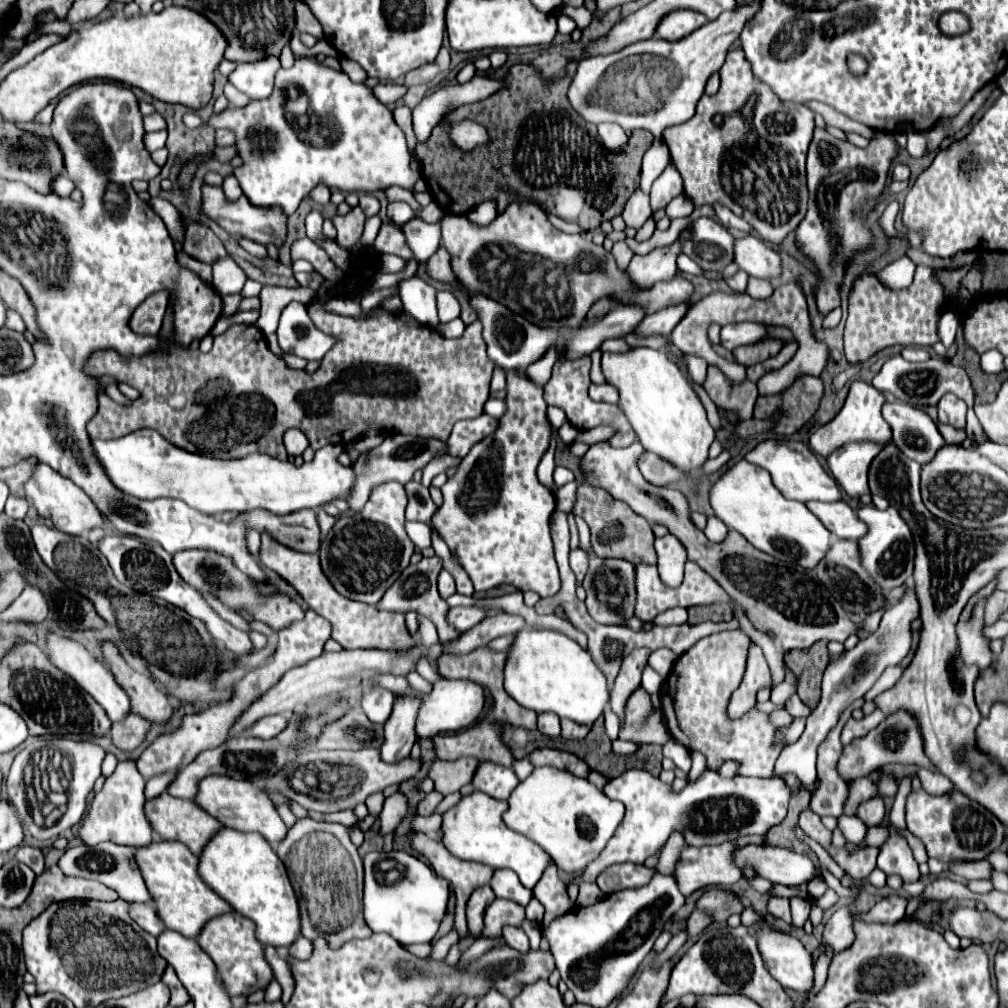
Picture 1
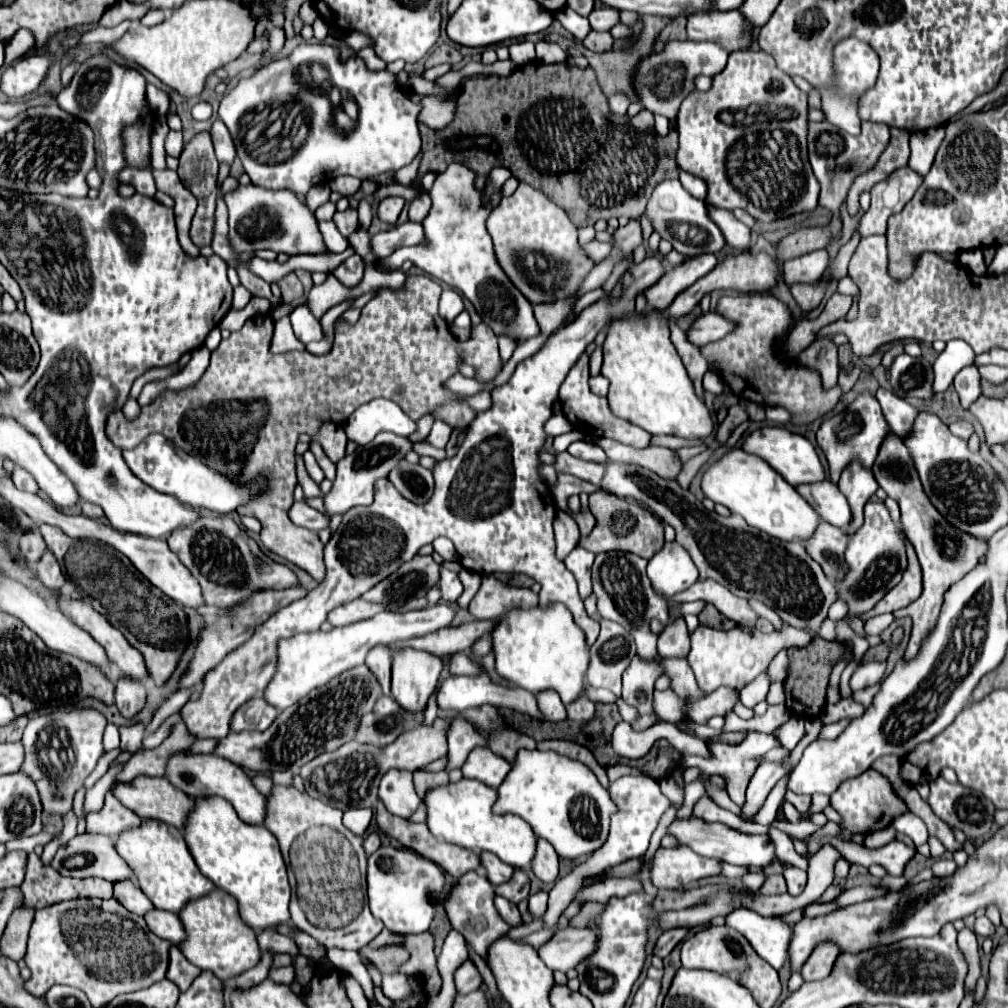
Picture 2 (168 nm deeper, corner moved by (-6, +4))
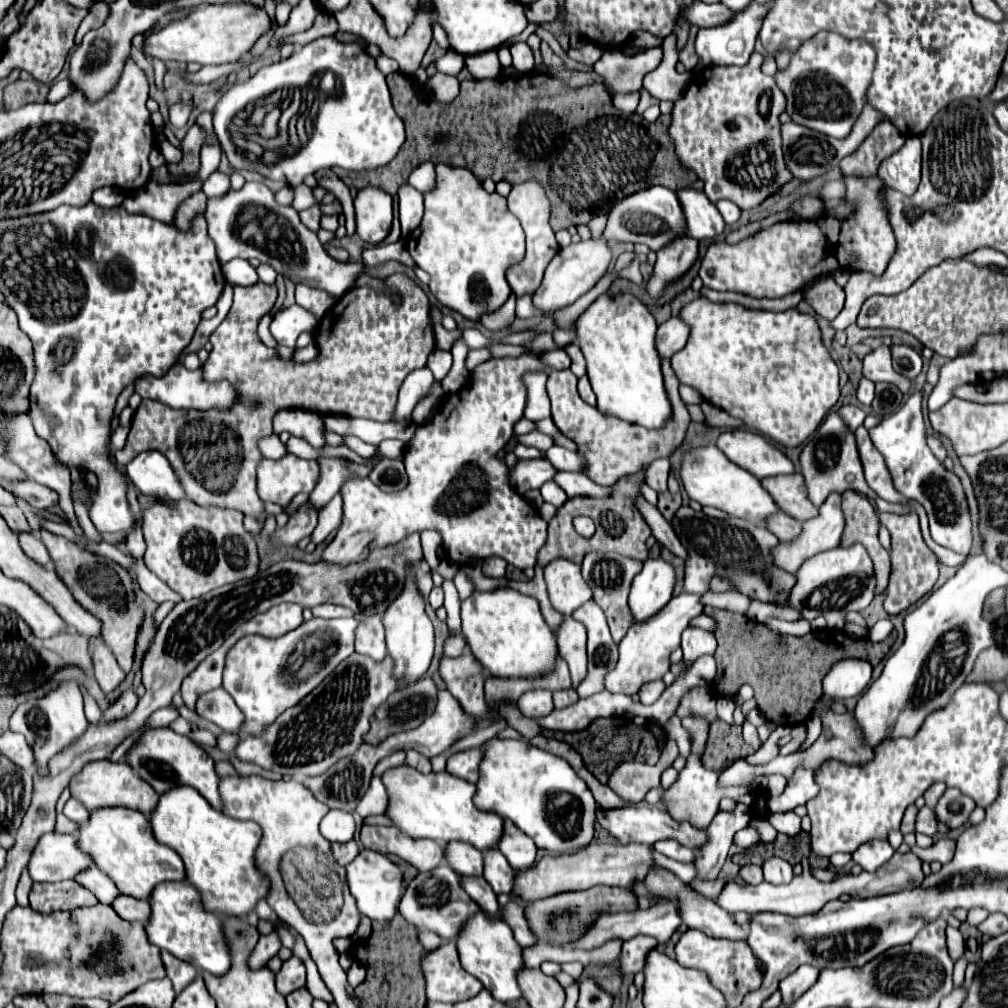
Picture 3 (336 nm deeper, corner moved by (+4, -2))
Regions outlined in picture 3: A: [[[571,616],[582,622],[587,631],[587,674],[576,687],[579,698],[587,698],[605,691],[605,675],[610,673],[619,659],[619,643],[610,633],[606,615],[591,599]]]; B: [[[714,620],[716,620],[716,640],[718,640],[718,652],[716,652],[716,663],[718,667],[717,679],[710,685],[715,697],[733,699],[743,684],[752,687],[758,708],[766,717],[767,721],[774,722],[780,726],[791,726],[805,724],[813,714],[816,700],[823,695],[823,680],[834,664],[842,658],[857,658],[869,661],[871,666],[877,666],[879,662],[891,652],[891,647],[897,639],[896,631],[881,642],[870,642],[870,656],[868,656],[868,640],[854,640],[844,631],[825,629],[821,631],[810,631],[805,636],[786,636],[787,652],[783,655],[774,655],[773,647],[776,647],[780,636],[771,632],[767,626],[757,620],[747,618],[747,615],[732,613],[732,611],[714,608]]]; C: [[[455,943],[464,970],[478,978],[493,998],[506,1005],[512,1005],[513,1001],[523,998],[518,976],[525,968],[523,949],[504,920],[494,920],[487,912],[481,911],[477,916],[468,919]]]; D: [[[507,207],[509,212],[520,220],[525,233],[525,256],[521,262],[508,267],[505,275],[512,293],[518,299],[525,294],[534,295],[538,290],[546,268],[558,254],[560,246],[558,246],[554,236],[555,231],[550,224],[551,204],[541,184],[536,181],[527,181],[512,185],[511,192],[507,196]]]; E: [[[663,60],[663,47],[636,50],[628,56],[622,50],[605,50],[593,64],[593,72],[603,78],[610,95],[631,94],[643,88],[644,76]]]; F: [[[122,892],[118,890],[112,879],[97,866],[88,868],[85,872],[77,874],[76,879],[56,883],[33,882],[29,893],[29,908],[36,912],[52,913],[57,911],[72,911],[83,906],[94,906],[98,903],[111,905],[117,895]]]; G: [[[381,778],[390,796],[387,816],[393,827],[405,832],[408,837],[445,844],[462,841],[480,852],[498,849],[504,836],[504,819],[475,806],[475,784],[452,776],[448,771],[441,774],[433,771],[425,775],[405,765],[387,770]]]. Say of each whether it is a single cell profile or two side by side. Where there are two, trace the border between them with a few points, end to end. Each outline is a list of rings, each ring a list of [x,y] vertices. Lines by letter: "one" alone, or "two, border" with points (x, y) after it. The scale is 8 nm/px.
A: one
B: one
C: one
D: one
E: one
F: two, border (74, 879), (83, 885), (99, 902)
G: one

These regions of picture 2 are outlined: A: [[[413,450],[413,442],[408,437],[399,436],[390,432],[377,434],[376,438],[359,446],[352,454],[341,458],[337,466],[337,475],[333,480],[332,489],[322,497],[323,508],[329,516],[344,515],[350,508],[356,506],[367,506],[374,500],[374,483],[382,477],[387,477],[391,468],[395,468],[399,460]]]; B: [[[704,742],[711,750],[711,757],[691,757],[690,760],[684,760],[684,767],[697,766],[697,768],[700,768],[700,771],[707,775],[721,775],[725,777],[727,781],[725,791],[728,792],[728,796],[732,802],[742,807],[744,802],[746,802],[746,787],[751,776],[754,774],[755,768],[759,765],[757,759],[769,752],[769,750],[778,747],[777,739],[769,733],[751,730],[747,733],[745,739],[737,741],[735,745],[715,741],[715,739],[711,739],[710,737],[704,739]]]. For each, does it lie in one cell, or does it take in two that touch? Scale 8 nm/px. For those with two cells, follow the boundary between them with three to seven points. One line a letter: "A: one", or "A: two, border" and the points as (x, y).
A: one
B: one

